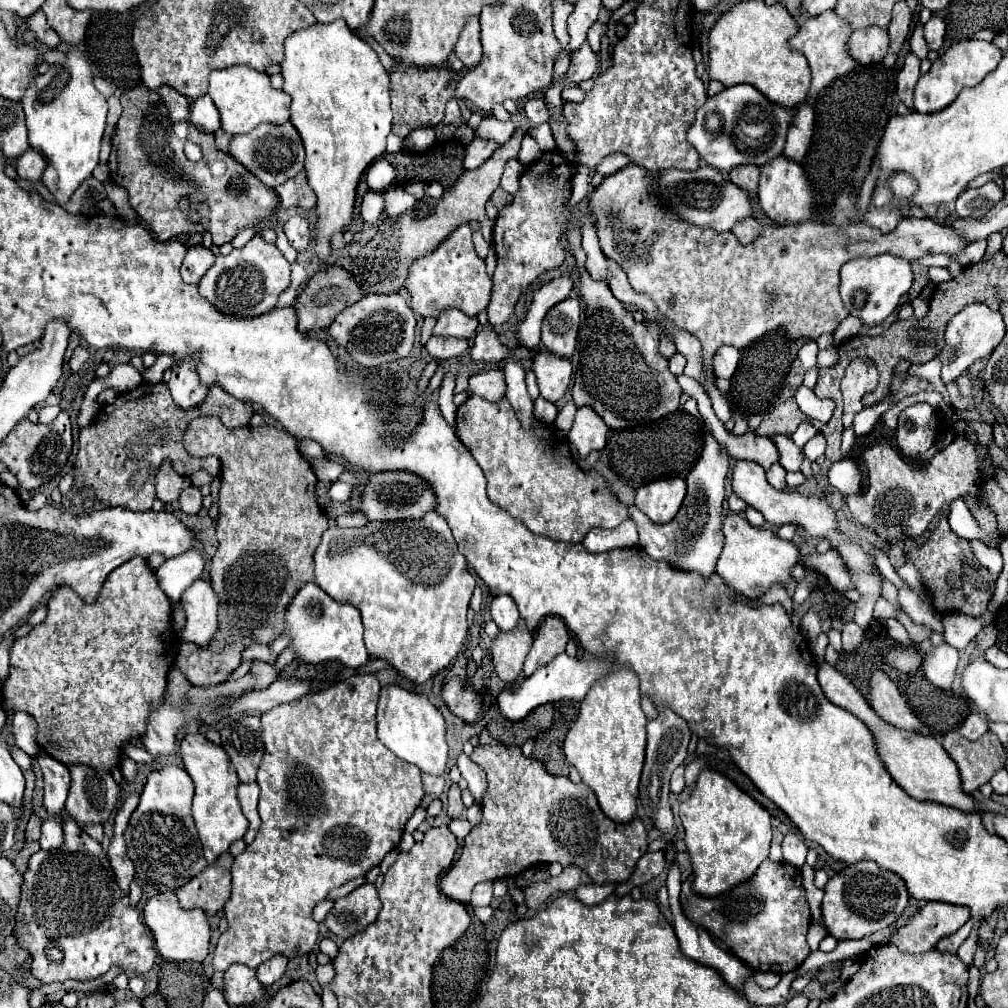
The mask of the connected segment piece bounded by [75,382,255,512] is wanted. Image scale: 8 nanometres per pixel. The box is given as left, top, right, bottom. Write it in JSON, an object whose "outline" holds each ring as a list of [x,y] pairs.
{"outline":[[[143,382],[135,390],[121,394],[113,404],[103,406],[95,422],[81,432],[81,448],[75,460],[75,486],[81,488],[93,480],[97,498],[105,502],[105,506],[125,506],[135,512],[151,510],[155,500],[155,474],[165,460],[169,460],[181,476],[187,476],[187,472],[191,476],[199,468],[217,476],[221,470],[217,458],[195,458],[183,448],[183,432],[195,416],[219,416],[225,426],[241,428],[249,424],[253,412],[251,404],[231,398],[225,390],[219,390],[219,386],[211,386],[203,406],[195,406],[195,410],[179,410],[163,382]]]}

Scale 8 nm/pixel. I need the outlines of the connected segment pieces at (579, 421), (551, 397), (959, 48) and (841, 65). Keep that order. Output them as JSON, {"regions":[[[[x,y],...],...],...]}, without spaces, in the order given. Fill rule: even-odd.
{"regions":[[[[583,406],[577,410],[573,428],[567,434],[567,438],[571,444],[575,444],[575,448],[579,450],[579,456],[587,458],[589,452],[601,450],[605,446],[607,432],[609,428],[599,418],[599,414],[595,414],[595,410],[591,410],[589,406]]],[[[539,352],[533,358],[533,372],[537,376],[541,396],[549,402],[557,402],[569,386],[571,362],[549,352]]],[[[961,40],[961,42],[955,42],[951,48],[947,48],[947,52],[941,58],[937,58],[933,62],[931,70],[927,72],[927,76],[923,74],[919,78],[917,88],[915,88],[915,104],[913,104],[913,108],[917,112],[923,112],[923,114],[947,108],[957,98],[957,94],[963,88],[975,86],[991,70],[995,70],[999,60],[1001,60],[1001,56],[1003,56],[1003,52],[993,42],[983,42],[983,40]]],[[[827,10],[819,16],[813,16],[809,18],[801,28],[799,32],[789,40],[789,44],[797,50],[803,50],[809,66],[811,66],[811,72],[813,72],[813,80],[811,80],[811,90],[809,94],[811,96],[817,96],[825,86],[829,86],[835,78],[839,76],[845,76],[847,72],[851,72],[857,64],[855,60],[851,60],[851,54],[847,50],[847,38],[853,30],[845,24],[843,18],[839,18],[833,10]]]]}

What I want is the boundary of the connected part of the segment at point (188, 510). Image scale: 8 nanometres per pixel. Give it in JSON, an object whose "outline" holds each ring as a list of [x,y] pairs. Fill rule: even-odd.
{"outline":[[[187,486],[181,496],[179,496],[179,502],[181,502],[181,510],[185,514],[197,514],[201,510],[201,490],[197,486]]]}

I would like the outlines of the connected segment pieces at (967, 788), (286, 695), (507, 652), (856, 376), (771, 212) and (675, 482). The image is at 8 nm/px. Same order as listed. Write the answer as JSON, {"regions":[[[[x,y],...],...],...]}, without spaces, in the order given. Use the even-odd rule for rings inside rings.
{"regions":[[[[957,730],[943,736],[943,748],[955,760],[965,794],[971,794],[981,784],[1005,766],[1005,748],[999,748],[999,738],[993,732],[983,734],[979,740],[967,740]]],[[[295,676],[281,678],[281,680],[275,680],[271,686],[263,688],[263,690],[253,690],[253,692],[247,692],[245,696],[241,696],[233,706],[233,714],[247,712],[247,710],[263,714],[263,712],[267,712],[267,710],[271,710],[279,704],[299,700],[309,692],[311,692],[309,682],[303,682]]],[[[523,620],[511,634],[499,632],[491,640],[491,660],[495,664],[497,676],[503,682],[513,684],[521,676],[523,660],[529,654],[531,644],[533,644],[533,634],[527,630]]],[[[855,358],[843,376],[841,392],[843,400],[847,402],[843,406],[842,422],[844,428],[851,426],[855,416],[863,409],[861,398],[877,388],[879,372],[875,370],[875,364],[867,358]]],[[[779,156],[775,158],[775,162],[769,162],[767,166],[761,166],[759,170],[761,170],[759,172],[759,190],[757,190],[759,204],[773,222],[785,226],[785,224],[799,224],[799,222],[805,222],[817,216],[815,194],[805,178],[803,168],[797,162],[785,156]]],[[[665,478],[659,482],[649,482],[641,486],[635,496],[635,506],[645,512],[653,522],[665,524],[675,518],[679,506],[685,498],[685,480],[683,478]]]]}

